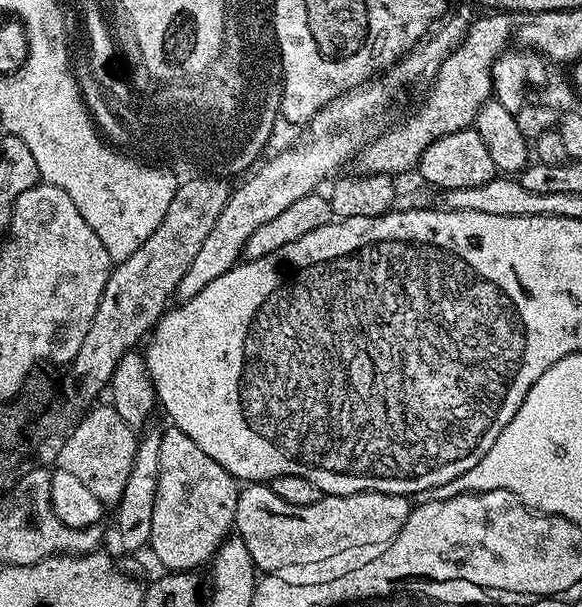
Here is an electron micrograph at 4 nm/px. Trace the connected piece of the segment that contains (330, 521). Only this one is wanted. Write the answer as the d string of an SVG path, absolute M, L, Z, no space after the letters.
M254 481L238 492L234 531L248 545L255 568L262 573L286 573L289 567L326 563L341 551L381 548L393 541L408 521L412 503L405 495L357 491L354 495L323 494L316 505L288 505L269 485Z

